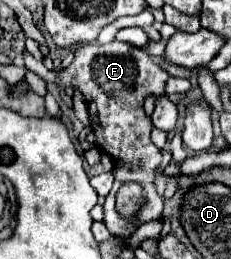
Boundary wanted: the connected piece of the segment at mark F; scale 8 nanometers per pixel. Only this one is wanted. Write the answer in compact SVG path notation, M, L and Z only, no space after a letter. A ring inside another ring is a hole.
M125 42L79 46L75 50L75 60L61 74L49 72L45 68L45 64L37 62L27 50L23 52L23 58L25 58L25 66L29 70L37 72L45 82L73 86L73 78L75 78L79 90L83 92L87 106L93 110L93 104L95 104L97 112L89 112L89 118L91 118L91 128L97 136L97 144L103 152L107 152L117 162L115 164L115 184L103 204L103 208L105 208L103 222L113 236L129 240L131 234L141 224L157 220L163 212L163 198L155 192L155 186L153 186L153 178L155 178L153 174L161 162L161 152L149 138L153 124L151 124L151 118L145 116L145 112L141 108L143 108L143 100L147 96L165 94L165 82L167 82L169 74L165 70L161 70L143 48L137 48L137 46L131 46ZM125 182L137 182L137 184L141 184L141 188L145 192L145 202L141 204L139 214L137 214L139 224L127 224L125 218L115 208L115 194Z

